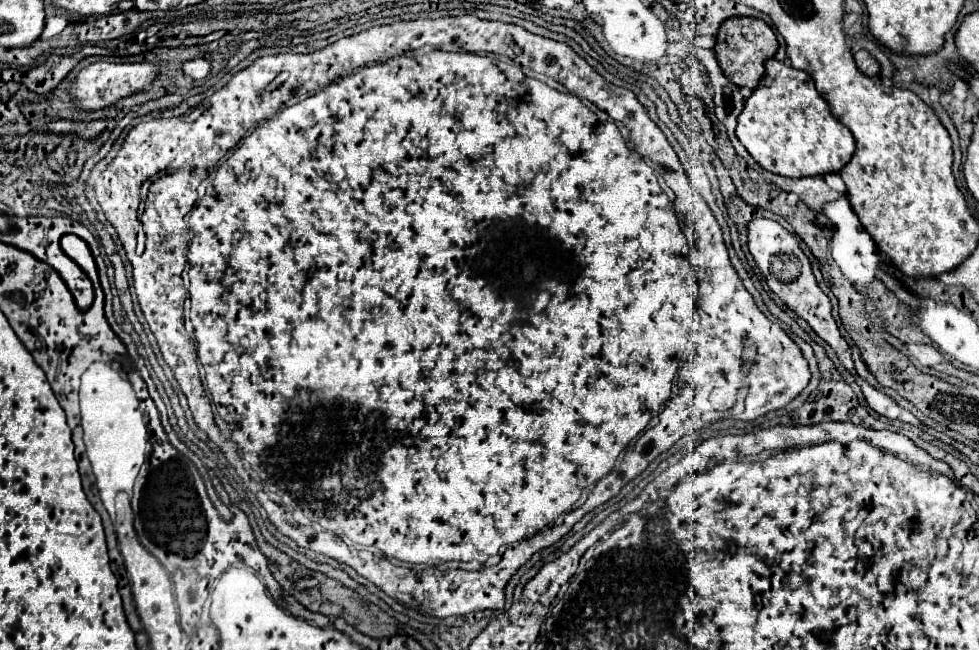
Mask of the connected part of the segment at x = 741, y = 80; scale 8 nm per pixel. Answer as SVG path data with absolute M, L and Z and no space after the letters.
M731 17L721 23L717 33L715 55L723 73L735 85L755 89L765 73L765 67L763 67L765 61L775 57L775 53L777 53L777 37L765 21L753 19L753 17Z

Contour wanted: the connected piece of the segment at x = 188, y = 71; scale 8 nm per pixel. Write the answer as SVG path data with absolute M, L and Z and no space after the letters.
M197 57L197 59L189 59L183 63L183 71L185 75L193 77L195 81L205 79L211 73L211 61L205 57Z

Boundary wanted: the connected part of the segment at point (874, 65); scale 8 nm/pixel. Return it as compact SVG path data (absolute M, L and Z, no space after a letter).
M861 49L861 51L857 51L855 53L855 63L857 63L857 67L865 73L865 75L869 75L869 77L877 77L879 75L879 63L877 63L877 59L875 57L871 57L871 53L867 53L865 49Z

